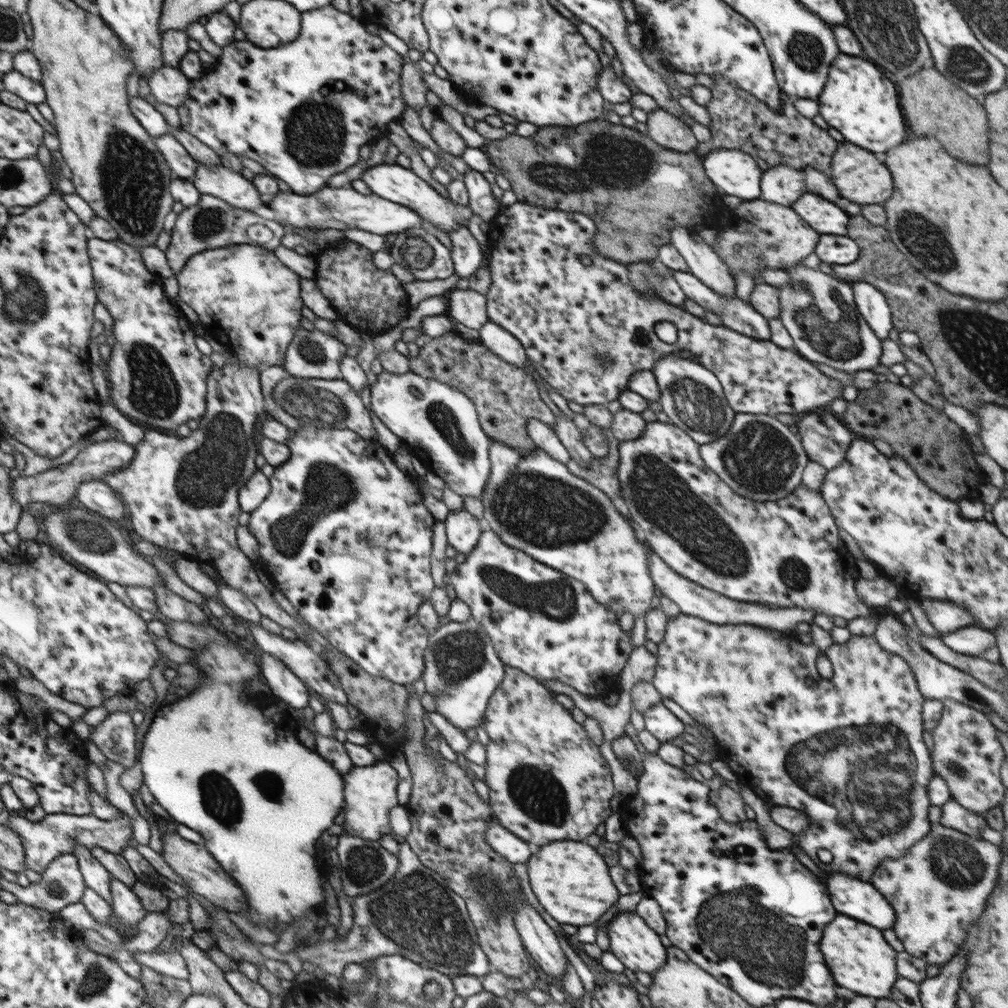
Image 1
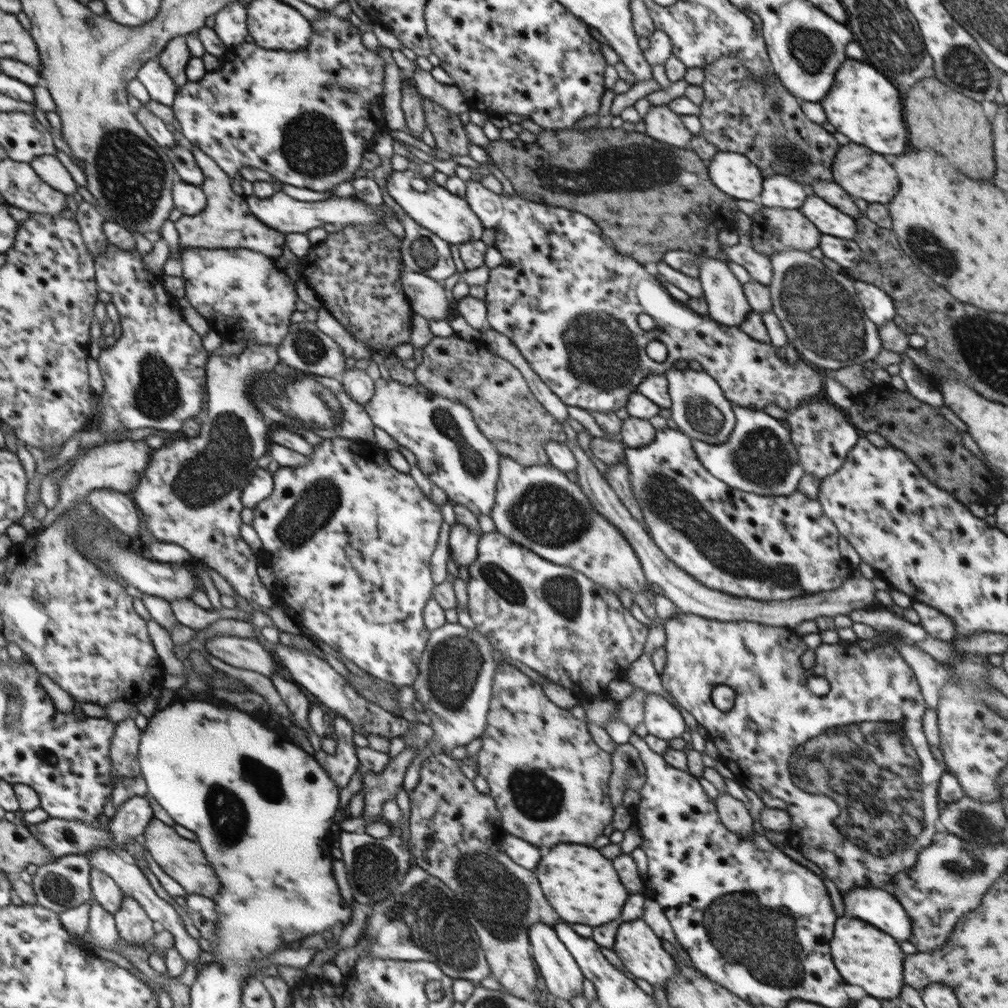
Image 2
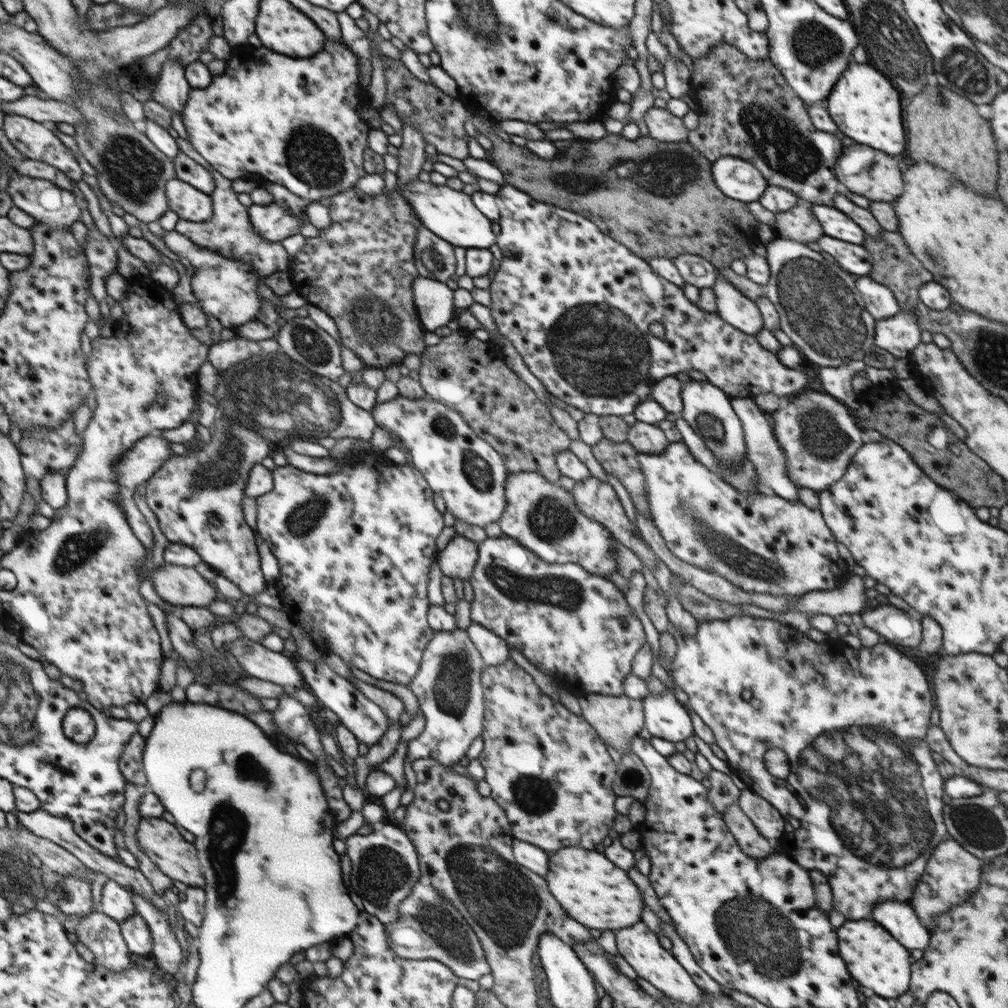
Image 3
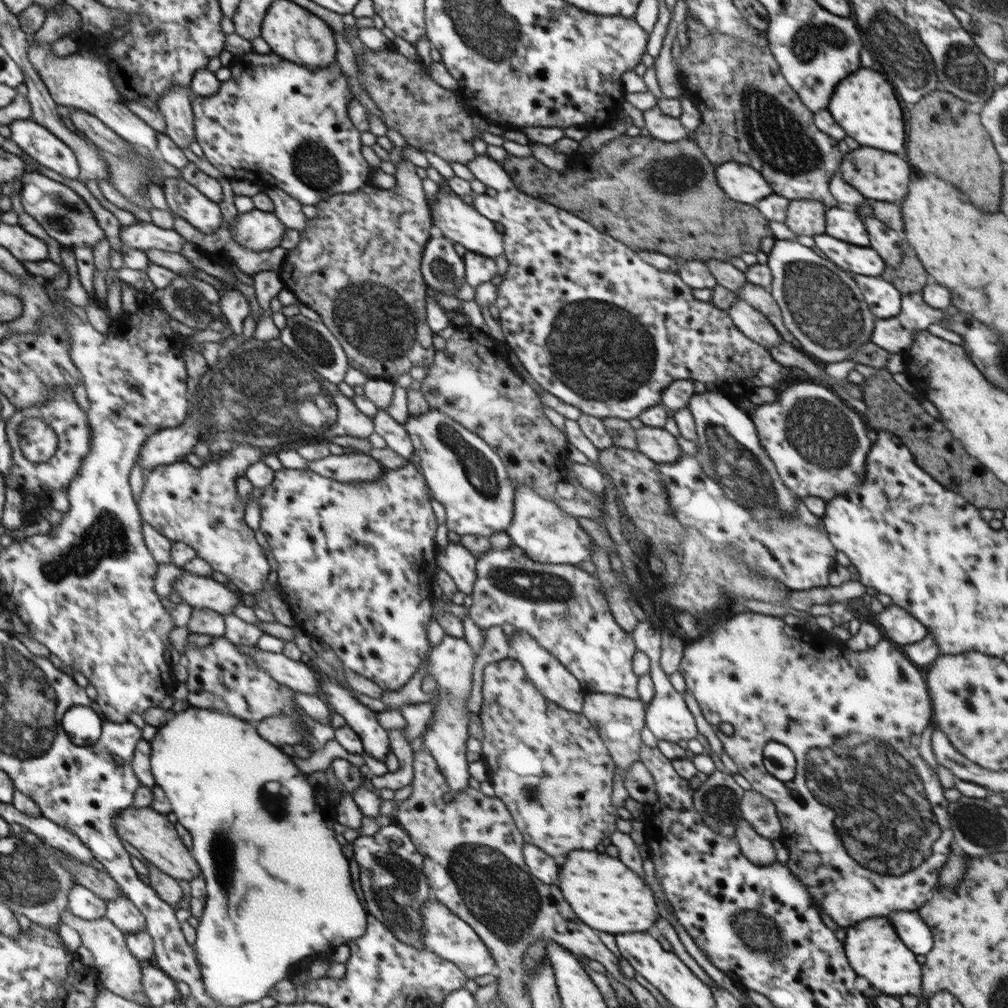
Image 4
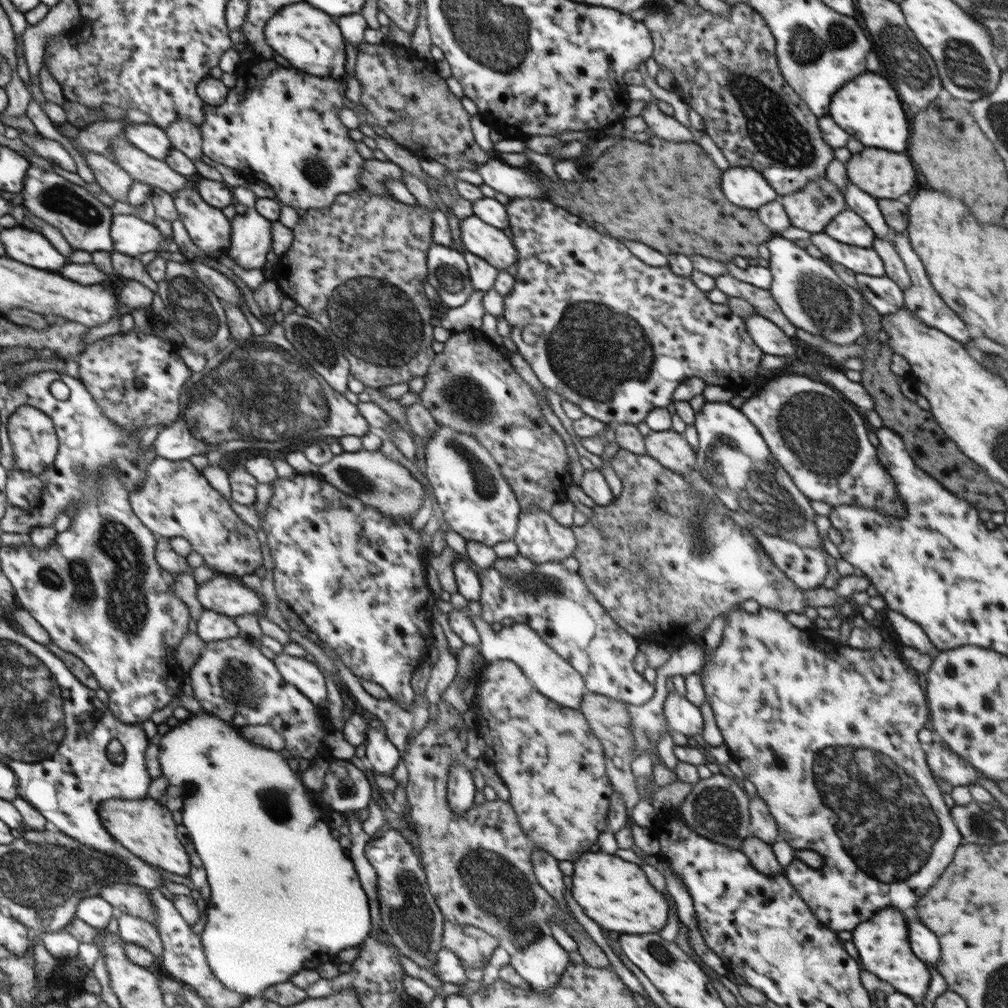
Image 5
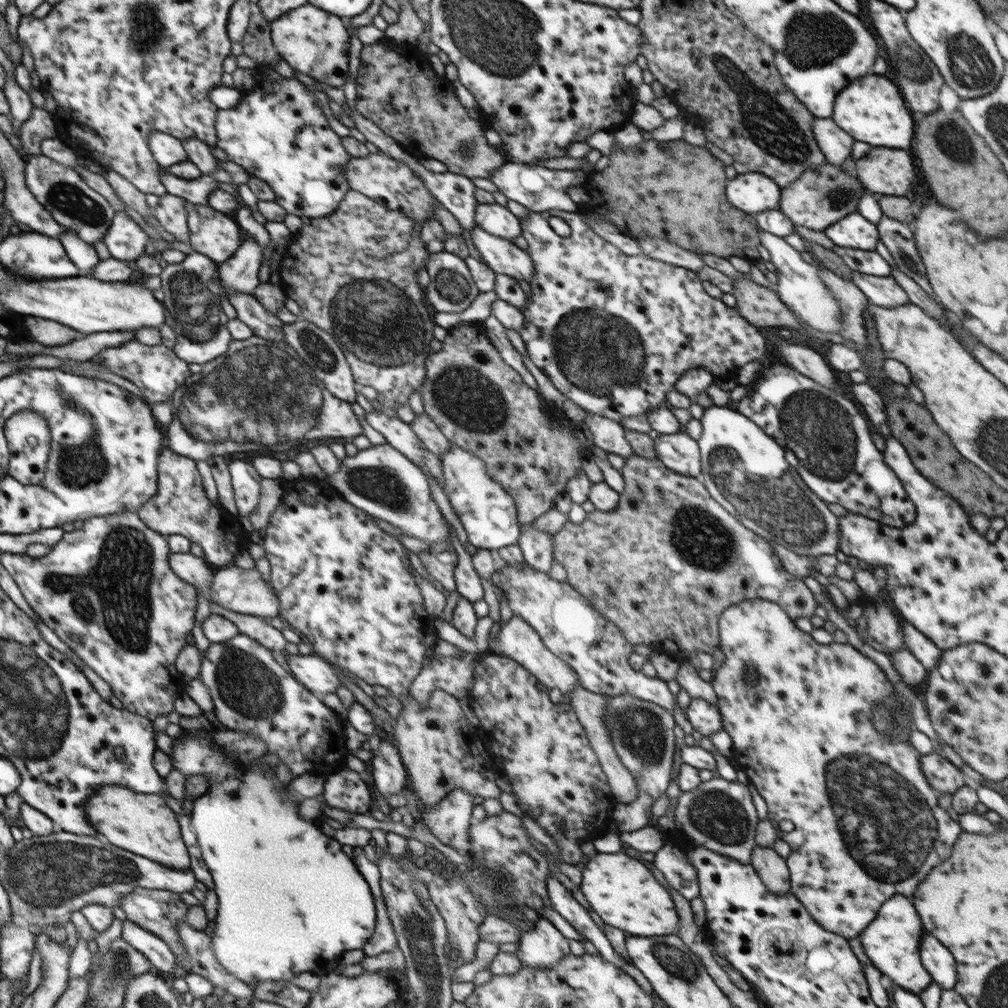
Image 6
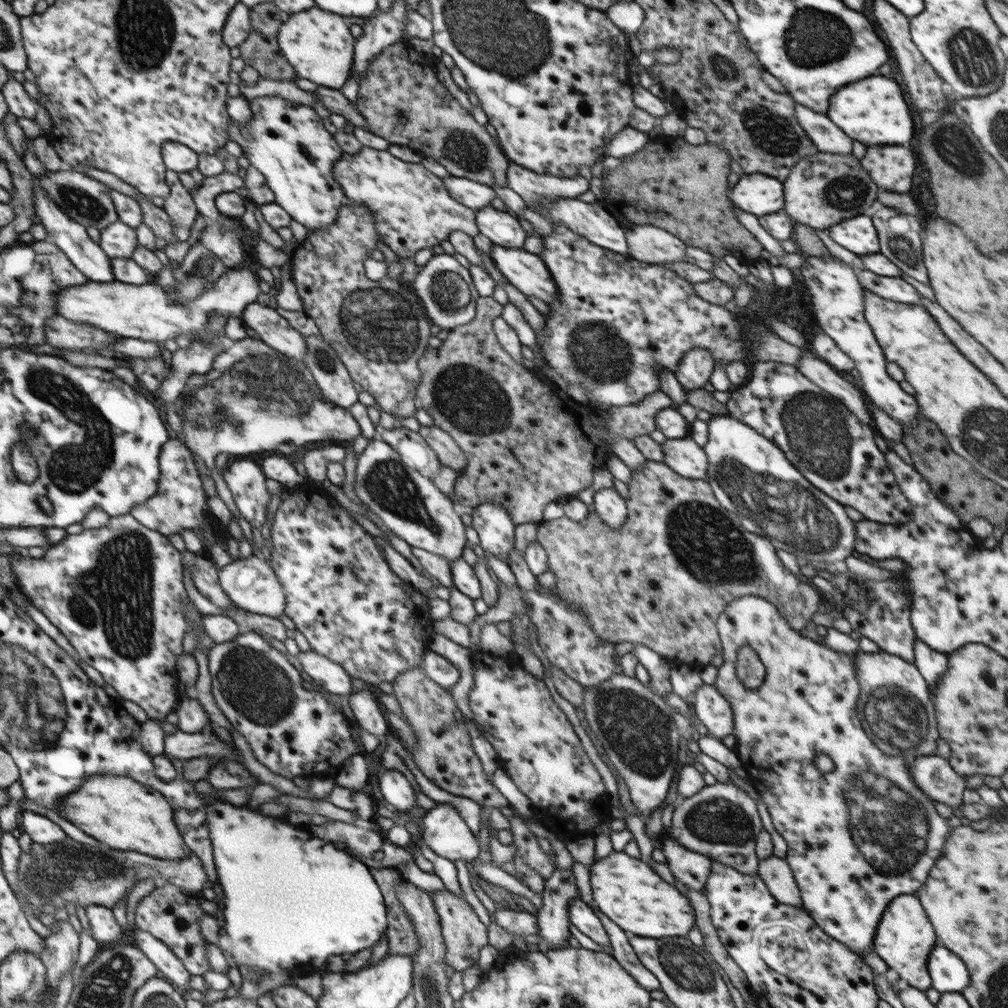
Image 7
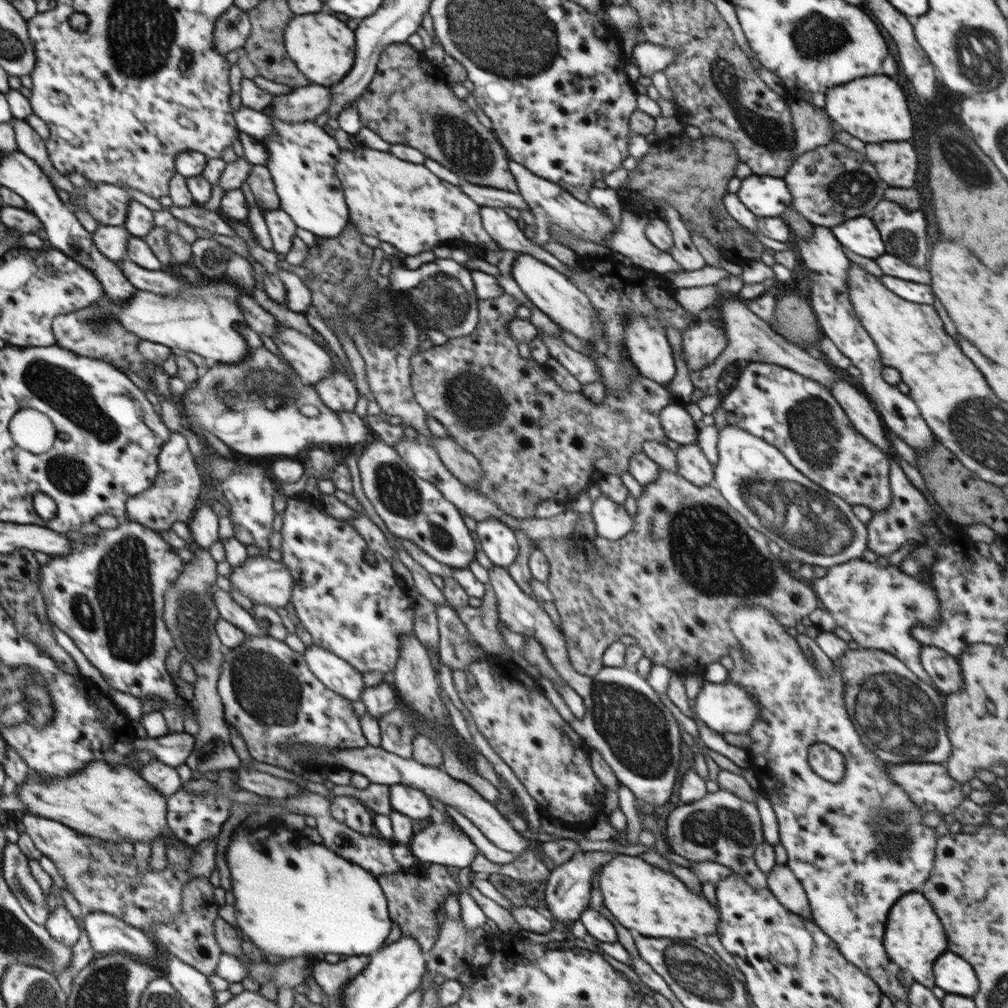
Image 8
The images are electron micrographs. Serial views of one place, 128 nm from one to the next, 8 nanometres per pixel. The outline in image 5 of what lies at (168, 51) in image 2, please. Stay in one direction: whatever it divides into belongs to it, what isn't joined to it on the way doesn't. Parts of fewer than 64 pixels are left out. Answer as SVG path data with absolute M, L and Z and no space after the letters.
M178 119L166 126L165 132L174 149L182 152L190 160L201 160L203 140L198 126L190 123L188 119Z

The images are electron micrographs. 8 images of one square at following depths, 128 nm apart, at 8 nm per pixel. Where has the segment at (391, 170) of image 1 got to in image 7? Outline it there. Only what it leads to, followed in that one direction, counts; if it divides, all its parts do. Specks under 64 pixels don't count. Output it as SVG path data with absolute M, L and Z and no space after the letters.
M493 244L491 258L502 274L522 291L522 294L540 298L547 305L557 300L557 284L540 255L523 248L506 248Z

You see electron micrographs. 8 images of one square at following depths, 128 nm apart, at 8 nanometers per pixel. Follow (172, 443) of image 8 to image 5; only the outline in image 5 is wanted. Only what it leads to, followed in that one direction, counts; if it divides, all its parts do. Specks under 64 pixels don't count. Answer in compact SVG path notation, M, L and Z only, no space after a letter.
M151 456L145 484L131 495L133 510L155 536L182 537L204 558L205 565L219 574L242 578L256 574L263 565L256 531L244 524L222 493L216 489L194 488L194 465L188 459L173 460Z

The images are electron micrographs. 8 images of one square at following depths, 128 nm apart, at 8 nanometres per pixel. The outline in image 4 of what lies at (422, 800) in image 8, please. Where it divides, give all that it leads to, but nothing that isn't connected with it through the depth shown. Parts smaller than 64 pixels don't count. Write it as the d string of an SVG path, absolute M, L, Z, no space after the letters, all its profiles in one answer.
M320 677L321 696L330 707L345 718L347 725L360 737L365 752L372 758L385 762L385 756L391 751L389 736L376 715L378 712L360 703L346 688L338 686L332 679Z

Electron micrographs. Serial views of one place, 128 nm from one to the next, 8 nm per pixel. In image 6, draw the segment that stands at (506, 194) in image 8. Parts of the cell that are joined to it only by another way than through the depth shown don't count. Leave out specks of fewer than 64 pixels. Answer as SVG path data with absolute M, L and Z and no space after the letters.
M347 103L344 104L343 109L344 114L347 114L348 117L354 121L354 126L356 126L356 129L366 137L367 141L374 144L379 149L380 153L388 154L388 156L395 158L397 161L403 162L412 168L412 170L426 183L427 189L437 198L436 200L438 200L448 212L456 217L460 225L466 230L473 230L476 226L474 218L476 216L476 207L478 207L479 203L477 202L475 195L475 190L477 188L470 180L471 178L462 174L454 174L448 170L443 173L436 173L428 170L420 163L419 158L413 157L410 153L404 151L402 146L394 141L394 138L387 136L380 128L377 128L374 122L364 118L357 110L350 110Z

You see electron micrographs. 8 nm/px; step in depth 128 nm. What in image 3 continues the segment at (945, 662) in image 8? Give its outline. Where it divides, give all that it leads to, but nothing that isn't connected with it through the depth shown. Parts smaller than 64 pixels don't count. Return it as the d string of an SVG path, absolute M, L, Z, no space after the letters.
M880 605L877 610L864 612L860 618L866 627L878 632L880 636L910 648L916 648L922 642L920 617L912 616L894 605Z

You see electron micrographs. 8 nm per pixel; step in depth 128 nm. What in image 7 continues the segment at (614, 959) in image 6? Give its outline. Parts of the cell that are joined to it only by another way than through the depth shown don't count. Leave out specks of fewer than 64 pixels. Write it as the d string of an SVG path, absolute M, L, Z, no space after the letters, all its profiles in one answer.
M575 898L569 904L569 917L571 923L594 942L602 946L610 945L609 936L606 934L600 918L580 898Z

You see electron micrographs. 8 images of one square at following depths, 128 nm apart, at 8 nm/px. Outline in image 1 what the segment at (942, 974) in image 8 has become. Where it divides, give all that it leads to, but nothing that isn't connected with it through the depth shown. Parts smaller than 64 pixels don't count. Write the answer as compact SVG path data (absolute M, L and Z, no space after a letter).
M826 872L828 892L837 912L866 922L874 928L890 930L895 925L895 910L872 884L843 872Z

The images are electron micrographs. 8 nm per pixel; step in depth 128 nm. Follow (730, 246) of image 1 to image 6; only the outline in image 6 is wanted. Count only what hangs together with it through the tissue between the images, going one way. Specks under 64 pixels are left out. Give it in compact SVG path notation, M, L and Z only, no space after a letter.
M827 161L812 165L793 183L781 189L779 210L796 226L823 231L858 209L858 200L863 192L862 182L856 180L856 176L847 174L843 165L833 165Z

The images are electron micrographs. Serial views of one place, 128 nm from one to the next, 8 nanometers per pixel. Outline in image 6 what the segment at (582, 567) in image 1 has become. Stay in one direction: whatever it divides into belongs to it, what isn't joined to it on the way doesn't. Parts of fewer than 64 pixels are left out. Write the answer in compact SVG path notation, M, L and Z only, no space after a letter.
M531 525L524 526L518 544L527 568L547 574L555 564L554 543L553 533L536 530Z

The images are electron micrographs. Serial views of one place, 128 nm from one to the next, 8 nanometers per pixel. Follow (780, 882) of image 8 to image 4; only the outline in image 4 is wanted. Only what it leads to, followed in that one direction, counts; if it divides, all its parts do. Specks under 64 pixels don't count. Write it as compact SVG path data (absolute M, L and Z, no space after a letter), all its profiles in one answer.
M744 818L736 823L734 839L741 848L741 853L756 866L768 866L776 861L776 853L770 839L758 835Z

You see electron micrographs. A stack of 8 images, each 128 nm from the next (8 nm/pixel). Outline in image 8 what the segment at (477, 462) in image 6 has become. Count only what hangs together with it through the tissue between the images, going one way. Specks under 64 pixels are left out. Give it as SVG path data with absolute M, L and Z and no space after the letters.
M487 518L478 522L475 532L493 565L508 568L518 558L519 542L515 532L501 520Z

